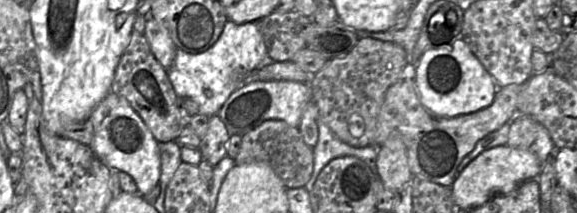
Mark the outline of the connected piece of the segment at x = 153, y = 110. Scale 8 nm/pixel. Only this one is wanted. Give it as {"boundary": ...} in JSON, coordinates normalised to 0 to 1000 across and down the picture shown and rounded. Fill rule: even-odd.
{"boundary":[[[229,146],[225,197],[201,315],[191,427],[224,479],[274,671],[303,662],[315,606],[305,545],[307,446],[289,329],[265,258],[250,160]]]}

